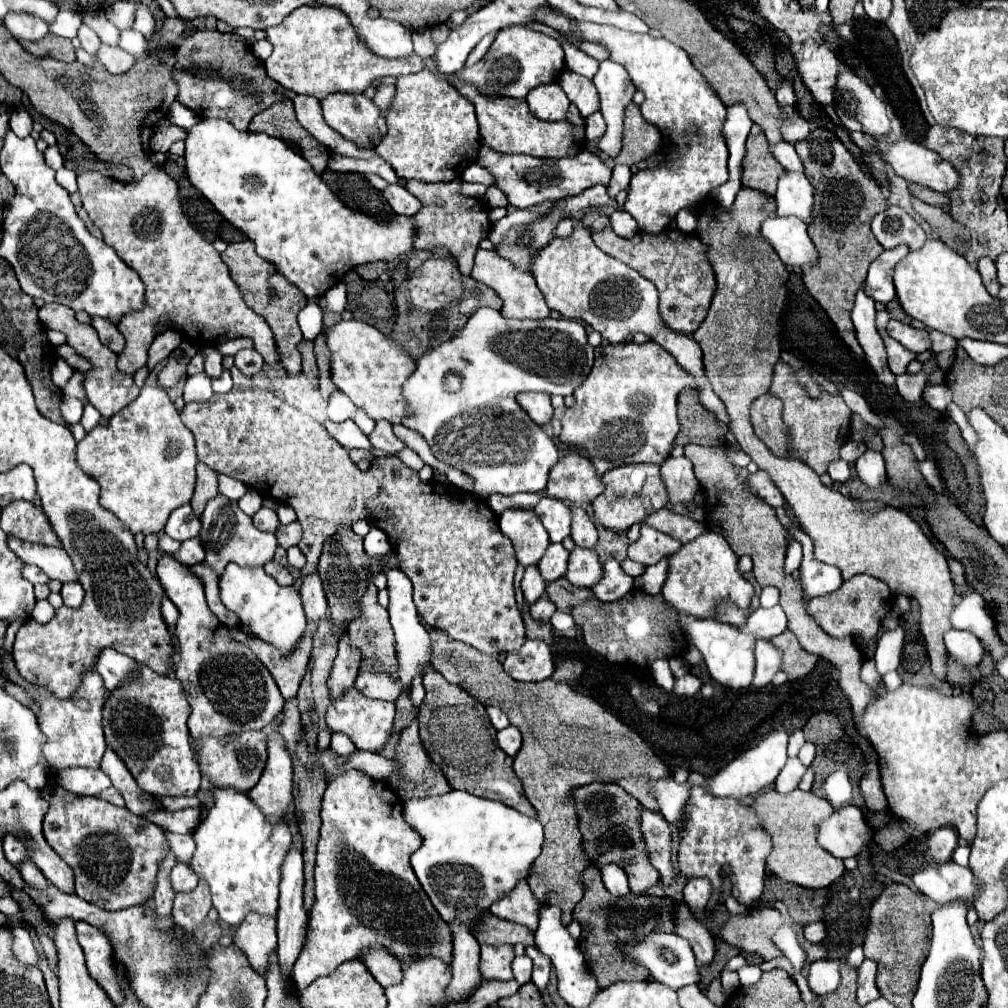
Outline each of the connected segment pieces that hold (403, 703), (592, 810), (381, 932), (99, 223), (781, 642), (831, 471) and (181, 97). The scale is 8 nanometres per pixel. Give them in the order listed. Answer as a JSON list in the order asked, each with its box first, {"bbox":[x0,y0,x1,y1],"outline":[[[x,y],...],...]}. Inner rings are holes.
[{"bbox":[392,690,418,734],"outline":[[[410,690],[400,694],[396,698],[396,718],[394,718],[394,728],[392,728],[392,734],[398,734],[402,732],[404,728],[410,726],[410,722],[416,718],[418,714],[418,708],[412,704],[412,698],[410,698]]]},{"bbox":[572,782,660,894],"outline":[[[592,782],[572,790],[572,798],[580,820],[582,850],[594,866],[602,868],[606,864],[618,864],[626,872],[634,894],[646,892],[652,884],[660,880],[660,874],[656,872],[656,868],[652,868],[648,860],[646,844],[640,836],[640,802],[634,796],[630,796],[618,784]]]},{"bbox":[292,770,452,990],"outline":[[[350,770],[328,782],[320,812],[322,828],[316,854],[316,902],[310,912],[306,944],[292,970],[292,980],[298,990],[308,988],[316,978],[334,972],[342,962],[364,956],[374,944],[382,946],[400,962],[436,956],[450,966],[452,932],[434,910],[410,866],[410,856],[422,846],[422,836],[404,820],[402,808],[402,800],[386,782],[382,784],[364,772]]]},{"bbox":[78,166,276,374],"outline":[[[156,166],[154,172],[148,172],[138,184],[122,184],[122,182],[116,182],[112,178],[106,178],[100,172],[82,170],[78,174],[78,188],[80,188],[80,196],[82,196],[82,208],[88,212],[94,226],[102,232],[104,242],[108,246],[112,246],[116,250],[116,254],[130,268],[134,268],[140,274],[140,278],[146,286],[146,306],[140,312],[124,316],[122,322],[118,324],[118,330],[126,338],[126,348],[118,356],[118,370],[120,372],[134,374],[136,370],[146,366],[148,346],[154,340],[154,326],[164,314],[170,314],[174,326],[194,344],[204,344],[204,346],[206,344],[220,344],[220,342],[226,342],[230,338],[248,336],[254,340],[254,348],[262,355],[265,363],[272,364],[272,366],[276,364],[276,358],[274,358],[274,344],[276,342],[272,338],[268,324],[254,310],[250,310],[244,304],[240,290],[236,288],[236,284],[230,278],[228,266],[222,264],[222,258],[216,252],[216,248],[190,226],[188,218],[182,212],[180,200],[178,200],[178,186],[162,168]]]},{"bbox":[772,630,818,680],"outline":[[[790,630],[774,636],[772,644],[776,644],[776,648],[780,648],[784,652],[782,670],[790,676],[790,680],[804,678],[818,660],[816,654],[810,654],[800,646],[800,642],[796,640],[796,636]]]},{"bbox":[828,460,850,482],"outline":[[[834,460],[828,464],[828,476],[834,482],[846,482],[850,478],[850,468],[844,460]]]},{"bbox":[174,30,294,130],"outline":[[[196,30],[190,34],[184,44],[176,50],[178,62],[174,66],[174,80],[178,84],[178,102],[200,114],[200,118],[222,118],[234,124],[238,130],[248,130],[250,120],[270,108],[274,102],[294,98],[292,90],[276,84],[264,70],[264,62],[258,60],[248,42],[230,32]],[[252,92],[252,94],[246,94]]]}]

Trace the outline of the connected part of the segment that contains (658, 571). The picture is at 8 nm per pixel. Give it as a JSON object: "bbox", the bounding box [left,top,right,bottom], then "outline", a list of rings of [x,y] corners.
{"bbox":[634,558,668,596],"outline":[[[662,558],[658,564],[648,566],[644,570],[644,574],[634,580],[634,586],[650,596],[656,596],[656,594],[660,594],[664,582],[666,582],[666,574],[668,574],[668,558]]]}

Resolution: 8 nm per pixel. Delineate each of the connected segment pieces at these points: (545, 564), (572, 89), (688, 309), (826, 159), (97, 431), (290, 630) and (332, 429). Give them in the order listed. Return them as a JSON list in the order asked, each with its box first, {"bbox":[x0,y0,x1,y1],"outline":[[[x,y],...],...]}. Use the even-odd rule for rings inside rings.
[{"bbox":[538,544,568,582],"outline":[[[550,544],[538,564],[546,582],[554,582],[556,578],[566,574],[568,566],[568,550],[562,544]]]},{"bbox":[560,72,600,118],"outline":[[[562,72],[560,86],[566,92],[568,100],[572,104],[576,104],[576,108],[580,110],[580,114],[584,118],[600,110],[598,92],[596,92],[596,86],[592,84],[592,80],[584,78],[584,76],[576,74],[576,72]]]},{"bbox":[592,226,716,334],"outline":[[[670,226],[658,234],[648,234],[640,230],[632,238],[620,238],[612,230],[604,230],[592,236],[600,250],[628,264],[638,274],[654,282],[660,294],[660,316],[672,330],[684,334],[696,332],[696,328],[700,326],[700,322],[704,320],[710,308],[714,288],[716,288],[716,278],[704,254],[704,246],[694,234],[686,234]]]},{"bbox":[794,128,886,360],"outline":[[[816,128],[794,146],[804,162],[806,178],[816,188],[814,222],[808,226],[808,234],[816,244],[820,260],[814,266],[802,268],[804,284],[812,298],[830,316],[840,338],[856,356],[864,360],[864,352],[856,340],[854,324],[850,320],[850,312],[854,308],[854,296],[866,278],[868,266],[884,250],[872,236],[870,222],[878,212],[884,212],[886,198],[880,186],[862,172],[852,152],[848,152],[848,148],[834,136],[834,132],[826,128]]]},{"bbox":[76,386,196,534],"outline":[[[144,386],[140,396],[110,418],[106,426],[96,426],[76,444],[78,466],[94,476],[100,484],[100,504],[132,530],[132,534],[156,534],[166,526],[168,516],[182,504],[190,502],[196,486],[196,448],[192,432],[182,424],[178,410],[164,388]]]},{"bbox":[218,562,308,658],"outline":[[[234,562],[226,566],[224,574],[220,576],[218,588],[220,588],[222,604],[238,616],[240,626],[248,628],[252,636],[274,646],[286,658],[296,650],[296,644],[304,636],[308,624],[300,590],[290,586],[280,586],[272,576],[264,572],[264,568],[238,566]]]},{"bbox":[324,420,371,449],"outline":[[[344,420],[344,422],[324,422],[326,432],[338,440],[338,444],[342,444],[344,448],[352,449],[371,449],[368,437],[352,422],[352,420]]]}]

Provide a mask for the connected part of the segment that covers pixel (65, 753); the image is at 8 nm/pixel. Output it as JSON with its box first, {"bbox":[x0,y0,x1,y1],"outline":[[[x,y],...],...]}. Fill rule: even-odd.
{"bbox":[34,672,106,772],"outline":[[[98,672],[84,674],[82,686],[78,688],[76,696],[72,696],[70,700],[58,700],[48,690],[44,690],[44,688],[40,688],[36,684],[34,684],[34,688],[44,694],[42,698],[36,698],[36,702],[40,704],[40,728],[42,728],[42,732],[48,738],[48,742],[44,744],[44,756],[46,756],[48,768],[56,770],[56,772],[60,772],[64,768],[70,768],[70,766],[100,768],[100,760],[102,760],[102,754],[106,750],[104,730],[102,730],[102,706],[104,706],[104,692],[106,692],[106,688],[104,688],[104,682],[100,680],[100,674]]]}

